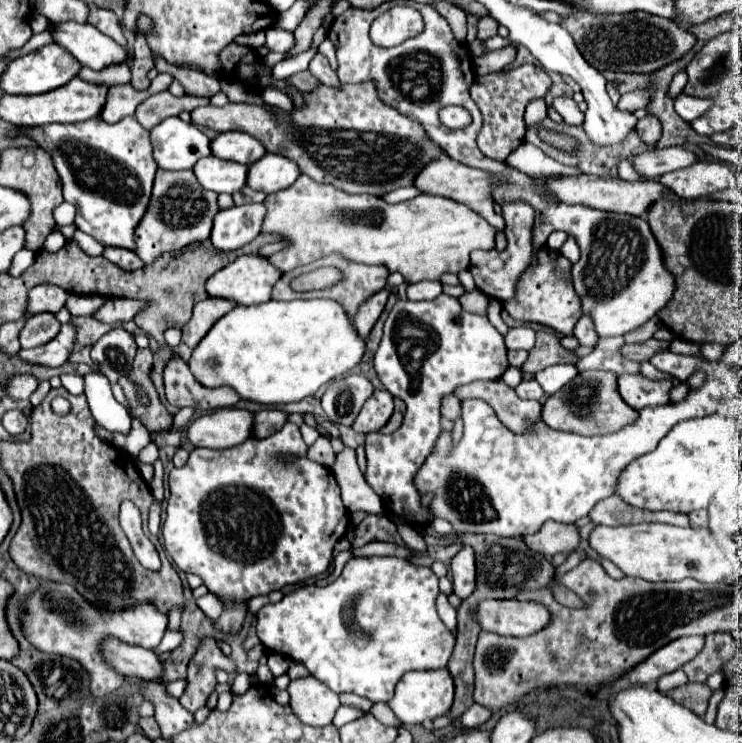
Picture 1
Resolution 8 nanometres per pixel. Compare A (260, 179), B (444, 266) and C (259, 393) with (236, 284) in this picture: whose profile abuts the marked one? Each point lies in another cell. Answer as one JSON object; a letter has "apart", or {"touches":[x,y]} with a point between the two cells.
{"A":"apart","B":{"touches":[275,265]},"C":{"touches":[254,304]}}

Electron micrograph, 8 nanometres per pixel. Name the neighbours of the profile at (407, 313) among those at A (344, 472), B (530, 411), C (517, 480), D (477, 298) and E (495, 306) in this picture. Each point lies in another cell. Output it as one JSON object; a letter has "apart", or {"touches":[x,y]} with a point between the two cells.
{"A":{"touches":[374,492]},"B":{"touches":[476,380]},"C":{"touches":[423,465]},"D":{"touches":[468,310]},"E":{"touches":[493,325]}}

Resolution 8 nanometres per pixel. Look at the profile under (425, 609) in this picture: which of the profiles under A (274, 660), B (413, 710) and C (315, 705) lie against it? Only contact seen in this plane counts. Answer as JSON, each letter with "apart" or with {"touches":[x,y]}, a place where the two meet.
{"A":{"touches":[281,654]},"B":{"touches":[407,673]},"C":{"touches":[325,684]}}

